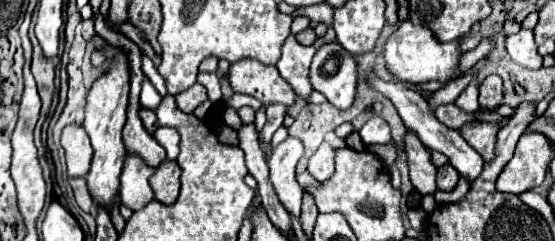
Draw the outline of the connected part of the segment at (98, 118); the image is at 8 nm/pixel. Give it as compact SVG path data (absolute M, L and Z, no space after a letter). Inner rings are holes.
M118 48L114 54L110 68L92 84L86 100L86 120L84 120L84 130L90 136L92 148L94 148L94 158L92 158L92 168L86 176L90 194L96 204L104 204L110 208L118 194L118 174L122 172L126 150L122 144L122 128L126 124L126 108L128 108L128 94L130 94L130 60L126 50Z

